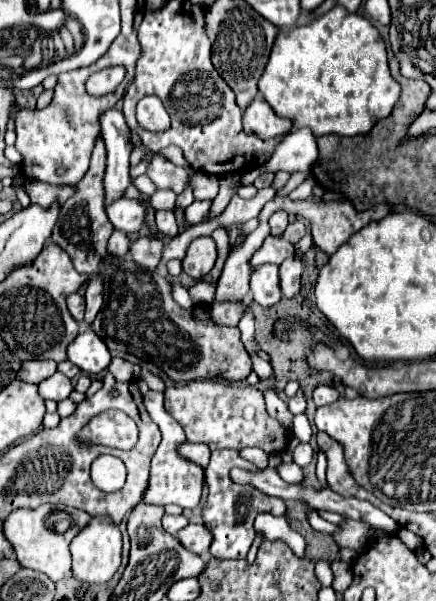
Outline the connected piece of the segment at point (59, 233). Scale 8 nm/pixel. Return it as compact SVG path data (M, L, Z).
M99 137L93 147L91 167L89 167L85 179L81 181L81 185L77 185L75 197L71 197L61 207L59 219L53 229L53 243L57 243L63 251L67 251L67 255L73 261L73 267L87 277L99 273L105 281L105 301L103 301L101 313L97 315L97 321L91 325L91 329L105 341L105 345L109 347L111 353L123 351L123 353L131 353L131 355L143 359L143 349L145 349L145 359L151 361L153 365L157 365L171 381L189 383L195 379L213 379L213 377L223 377L227 381L245 379L251 373L251 357L243 349L237 327L213 325L213 321L209 321L205 305L195 305L191 311L185 311L183 307L179 307L175 303L175 299L171 295L173 287L165 277L137 265L129 255L121 259L121 257L115 257L107 251L107 229L113 229L113 225L109 225L109 221L105 221L103 175L105 175L105 143Z

